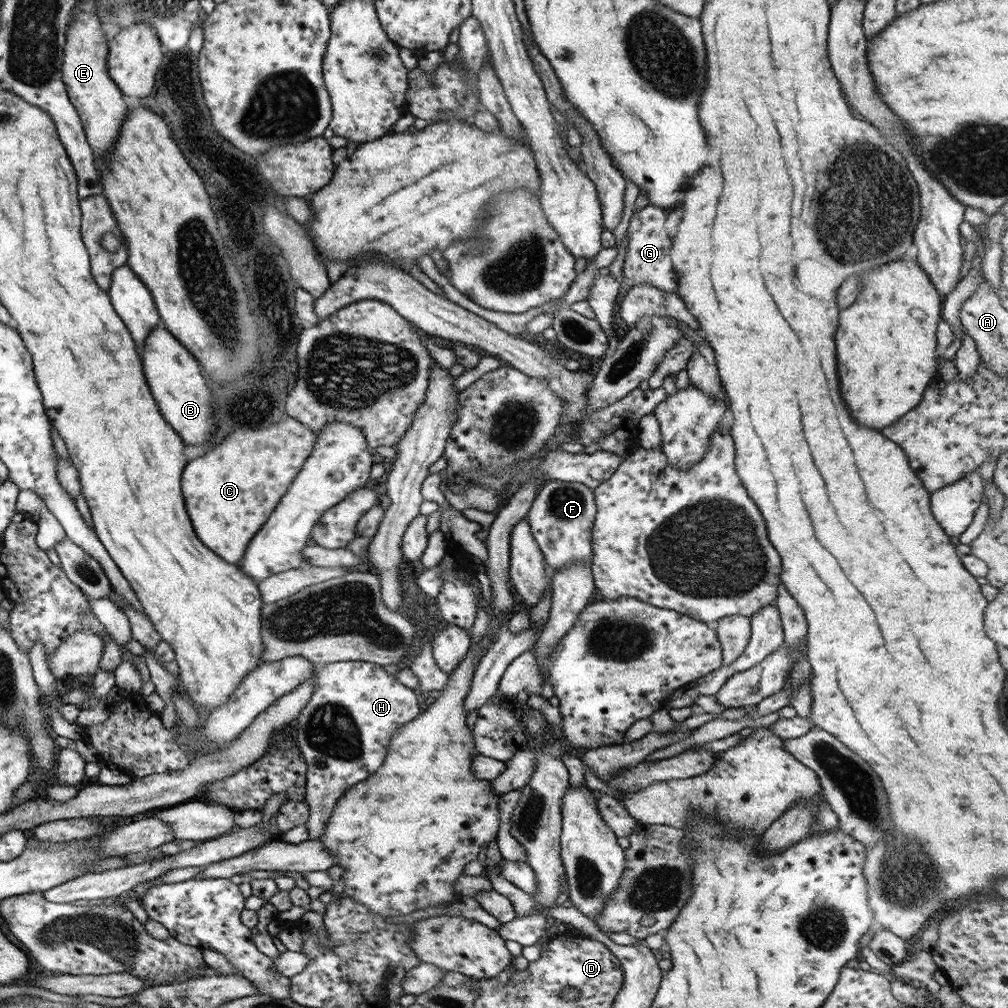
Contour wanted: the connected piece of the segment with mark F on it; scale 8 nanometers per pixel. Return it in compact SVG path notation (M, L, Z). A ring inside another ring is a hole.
M543 482L523 519L527 520L544 562L551 571L565 568L573 562L590 566L593 556L590 538L595 512L592 489L587 486L576 482Z

